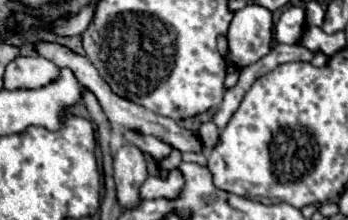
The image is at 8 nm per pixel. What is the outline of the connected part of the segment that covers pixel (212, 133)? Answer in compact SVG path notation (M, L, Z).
M213 121L203 123L201 129L199 129L199 133L201 133L201 139L203 139L203 143L205 143L207 149L213 149L219 143L219 129L215 127Z

